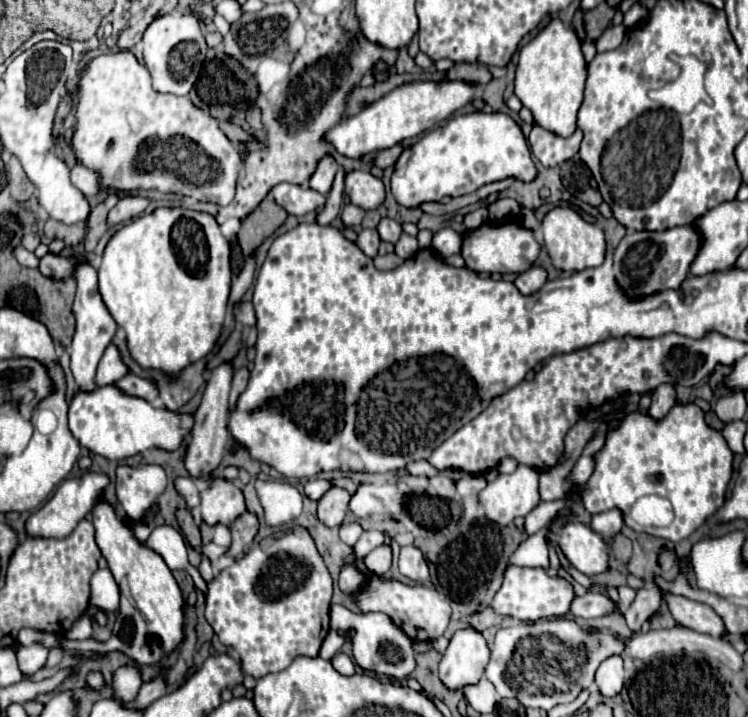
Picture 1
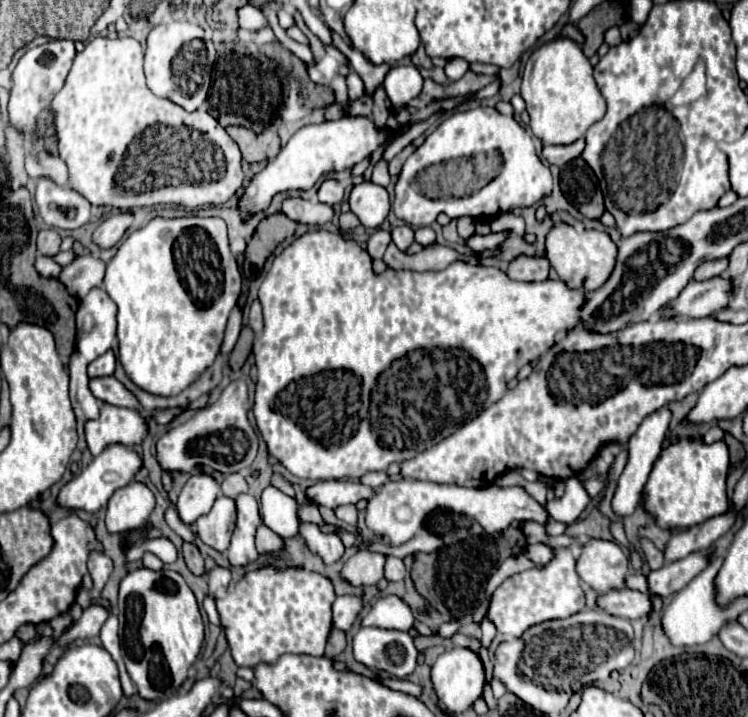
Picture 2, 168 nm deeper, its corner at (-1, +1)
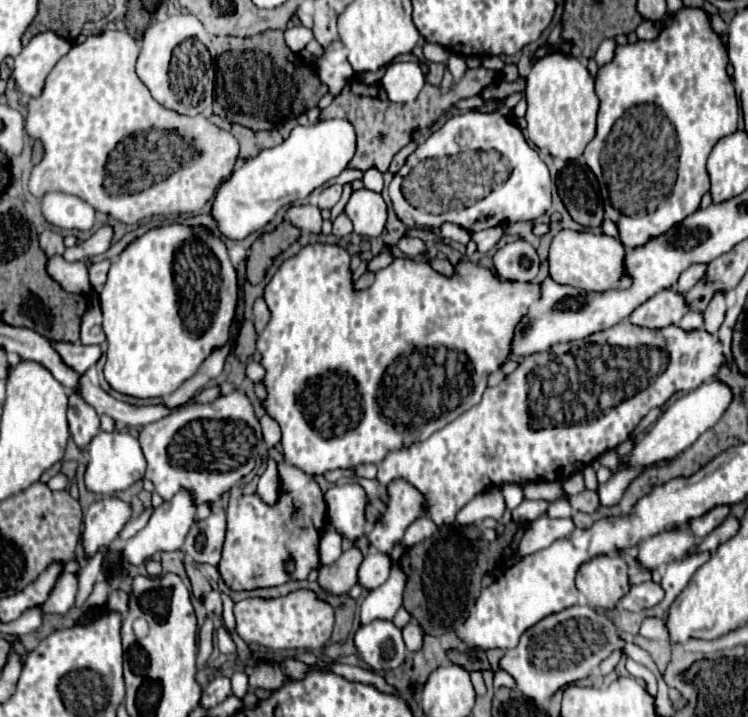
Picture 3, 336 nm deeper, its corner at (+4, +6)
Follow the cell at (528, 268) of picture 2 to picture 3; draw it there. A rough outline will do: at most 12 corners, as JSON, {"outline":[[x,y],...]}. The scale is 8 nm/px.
{"outline":[[522,239],[500,247],[492,261],[506,281],[534,281],[536,249]]}

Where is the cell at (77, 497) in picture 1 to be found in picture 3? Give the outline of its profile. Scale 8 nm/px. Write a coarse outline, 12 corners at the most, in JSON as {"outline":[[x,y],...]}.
{"outline":[[100,431],[88,447],[88,491],[140,481],[146,459],[130,433]]}

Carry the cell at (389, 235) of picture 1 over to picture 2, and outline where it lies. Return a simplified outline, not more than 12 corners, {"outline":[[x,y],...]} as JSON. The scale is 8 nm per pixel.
{"outline":[[407,224],[391,230],[399,250],[413,242],[413,228]]}

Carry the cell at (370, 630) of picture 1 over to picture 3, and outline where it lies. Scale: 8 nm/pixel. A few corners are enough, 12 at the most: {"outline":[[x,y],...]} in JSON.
{"outline":[[376,619],[354,643],[374,671],[404,663],[406,645],[392,621]]}

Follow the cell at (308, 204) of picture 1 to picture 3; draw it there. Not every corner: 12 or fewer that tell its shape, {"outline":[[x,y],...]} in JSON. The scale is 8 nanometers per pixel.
{"outline":[[294,205],[286,219],[308,233],[320,233],[320,209]]}

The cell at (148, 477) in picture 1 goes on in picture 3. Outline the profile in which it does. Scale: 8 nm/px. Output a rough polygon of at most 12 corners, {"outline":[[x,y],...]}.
{"outline":[[114,497],[92,503],[82,547],[92,559],[118,537],[130,505]]}

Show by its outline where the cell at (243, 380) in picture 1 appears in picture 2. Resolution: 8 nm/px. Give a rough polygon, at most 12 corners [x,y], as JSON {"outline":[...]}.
{"outline":[[245,380],[157,440],[161,468],[249,468],[259,434]]}

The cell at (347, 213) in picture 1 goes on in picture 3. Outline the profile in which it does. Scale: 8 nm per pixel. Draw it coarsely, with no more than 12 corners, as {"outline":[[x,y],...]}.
{"outline":[[342,213],[334,221],[332,235],[344,237],[352,233],[348,215]]}

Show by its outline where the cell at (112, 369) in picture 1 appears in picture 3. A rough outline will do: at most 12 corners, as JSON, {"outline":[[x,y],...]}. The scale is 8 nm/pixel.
{"outline":[[52,341],[62,363],[76,373],[100,359],[98,345]]}

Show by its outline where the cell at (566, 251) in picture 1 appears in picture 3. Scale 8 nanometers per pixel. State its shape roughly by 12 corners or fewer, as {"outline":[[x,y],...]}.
{"outline":[[562,229],[550,277],[584,291],[632,285],[626,249],[604,233]]}

